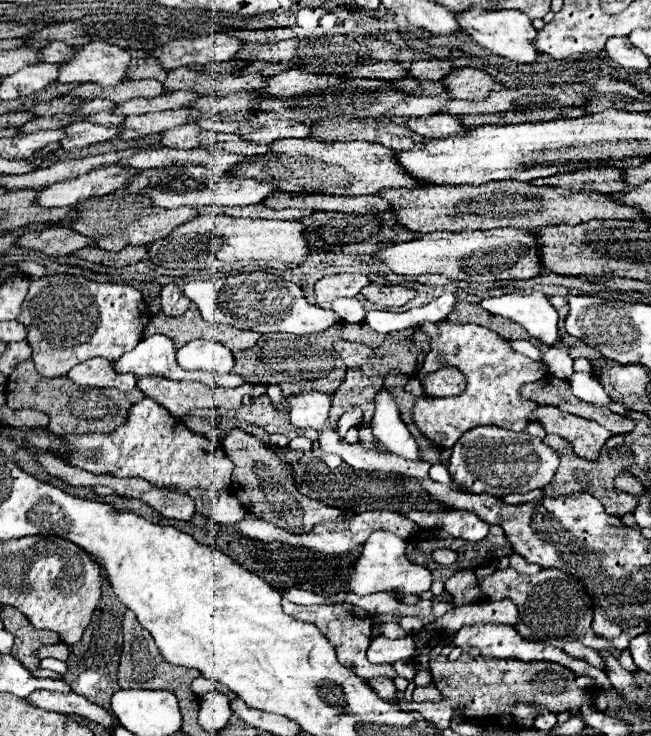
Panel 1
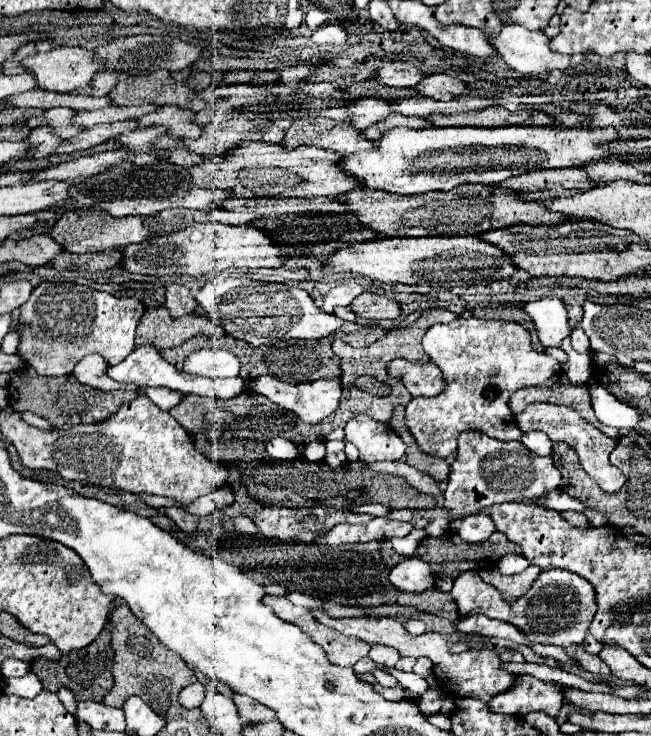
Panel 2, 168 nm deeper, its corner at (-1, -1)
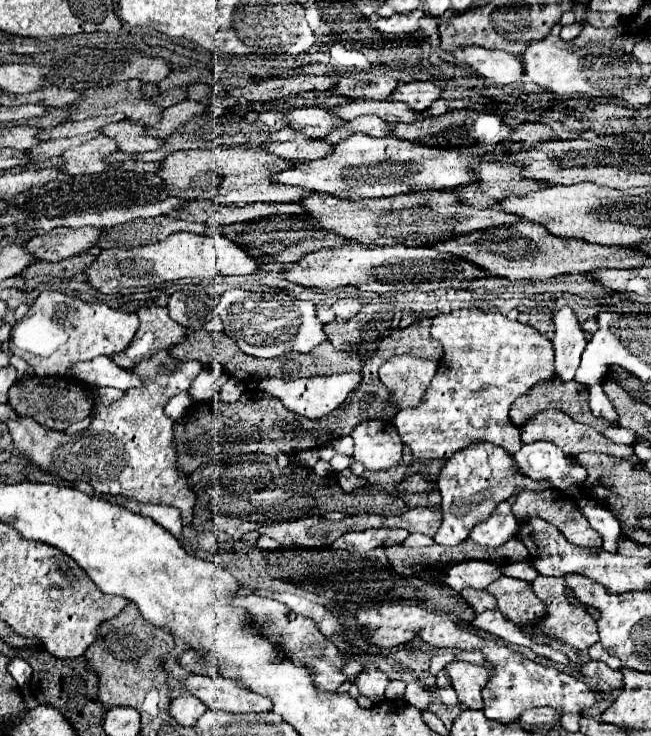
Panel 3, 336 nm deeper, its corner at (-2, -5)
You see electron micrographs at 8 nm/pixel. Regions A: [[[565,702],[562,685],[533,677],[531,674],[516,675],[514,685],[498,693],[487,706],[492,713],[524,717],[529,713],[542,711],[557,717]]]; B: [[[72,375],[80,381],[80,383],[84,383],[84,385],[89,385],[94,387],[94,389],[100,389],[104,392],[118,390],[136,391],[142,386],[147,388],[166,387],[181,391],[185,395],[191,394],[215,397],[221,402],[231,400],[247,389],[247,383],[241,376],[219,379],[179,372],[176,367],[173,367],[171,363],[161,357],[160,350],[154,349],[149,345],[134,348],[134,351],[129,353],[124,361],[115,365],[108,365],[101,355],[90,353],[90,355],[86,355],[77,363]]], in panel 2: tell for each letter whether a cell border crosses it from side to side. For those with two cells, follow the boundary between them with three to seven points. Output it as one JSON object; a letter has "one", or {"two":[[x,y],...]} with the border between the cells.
{"A":"one","B":{"two":[[108,365],[105,372],[109,376],[117,381],[132,383],[138,387]]}}

